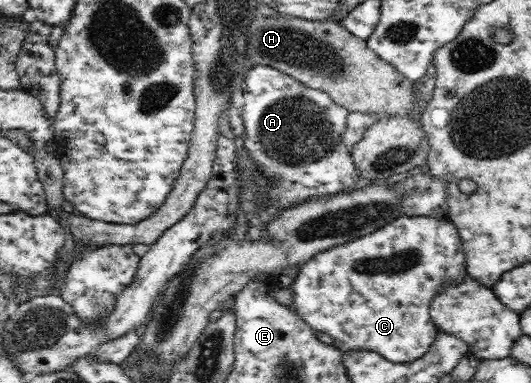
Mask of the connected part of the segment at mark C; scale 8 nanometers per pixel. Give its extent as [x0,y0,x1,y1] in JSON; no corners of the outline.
[291,216,467,363]

